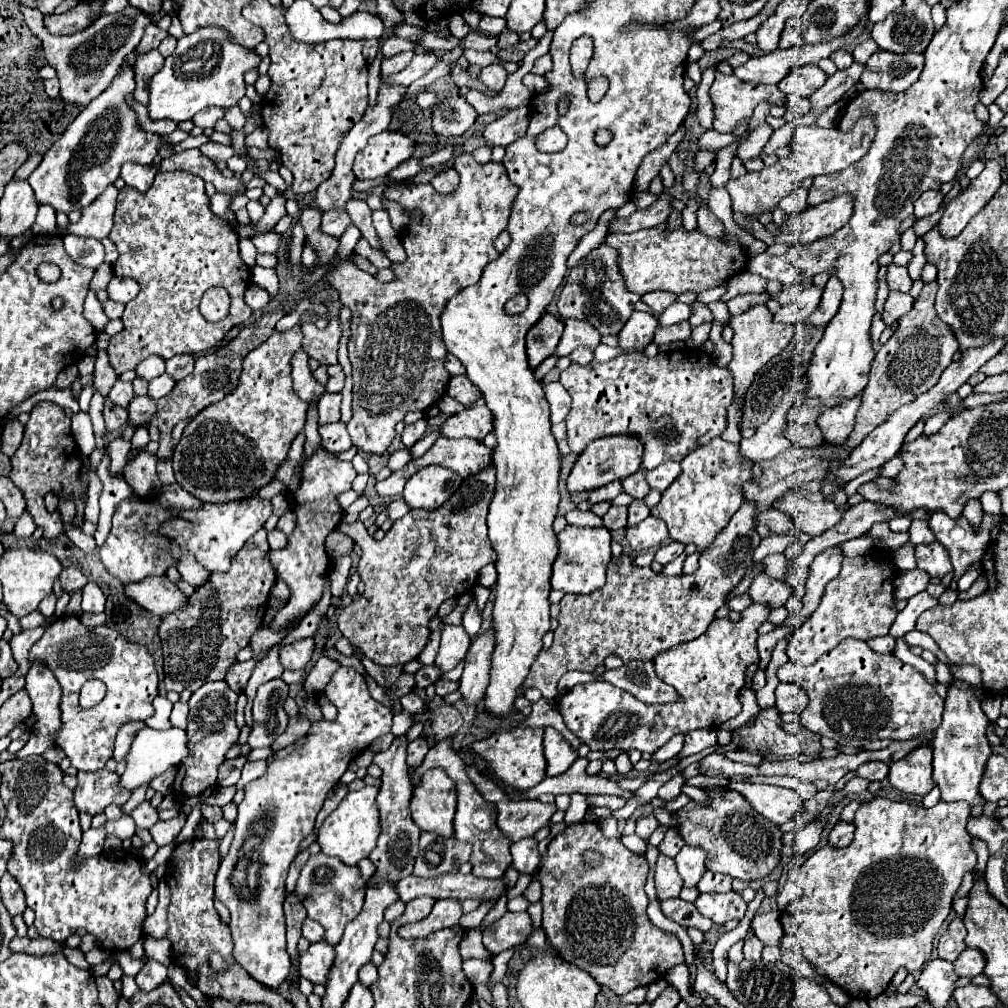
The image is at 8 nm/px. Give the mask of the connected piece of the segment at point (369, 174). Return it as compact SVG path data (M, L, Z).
M383 130L367 142L363 150L359 150L355 158L355 176L361 180L375 180L387 176L393 168L413 156L415 142L397 132L397 130Z

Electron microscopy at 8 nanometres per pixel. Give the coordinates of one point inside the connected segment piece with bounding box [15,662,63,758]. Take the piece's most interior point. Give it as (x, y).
(44, 690)

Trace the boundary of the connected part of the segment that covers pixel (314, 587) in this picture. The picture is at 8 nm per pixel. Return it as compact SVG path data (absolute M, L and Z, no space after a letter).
M319 446L309 458L301 460L299 486L291 492L297 526L293 534L287 538L287 546L283 550L269 550L271 566L275 568L279 580L283 580L291 590L287 604L267 624L267 628L271 628L273 632L295 630L299 622L305 618L305 614L321 600L325 592L329 564L331 564L325 550L325 538L329 532L333 532L339 526L343 518L343 508L337 496L351 490L355 476L357 472L351 462L339 460L335 454L327 452L323 446Z

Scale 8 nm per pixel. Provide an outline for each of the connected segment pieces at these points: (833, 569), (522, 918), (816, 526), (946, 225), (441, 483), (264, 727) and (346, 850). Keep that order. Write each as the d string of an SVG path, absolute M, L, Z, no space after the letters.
M827 548L813 560L811 576L807 580L807 592L803 596L803 608L797 614L789 614L789 618L783 622L783 626L791 630L787 634L787 638L791 638L791 634L801 626L801 622L805 622L815 612L827 582L839 574L841 560L843 560L843 556L837 548Z
M505 912L491 928L483 932L483 944L489 952L499 954L517 944L523 944L533 930L531 916L527 912Z
M795 490L783 502L779 502L779 510L789 514L809 536L819 536L833 528L849 508L849 502L837 506L833 500L823 498L823 494L811 494L803 490Z
M987 160L985 162L985 170L971 180L971 184L961 190L957 194L957 198L953 198L947 206L945 212L941 216L941 232L945 236L955 236L959 234L967 222L979 214L979 210L983 210L983 206L991 200L991 196L999 190L999 186L1003 184L1001 180L1001 166L997 160Z
M427 466L405 484L403 498L409 508L435 510L449 500L449 496L459 488L459 484L459 474L443 466Z
M269 680L257 688L253 700L253 730L249 734L251 748L265 748L275 742L279 734L287 728L287 714L283 710L285 700L289 698L289 686L281 680Z
M365 786L357 792L349 792L341 800L341 804L325 818L325 822L317 834L317 842L319 842L323 854L335 856L349 866L357 864L359 860L363 860L371 854L371 850L375 848L375 842L379 838L379 830L381 830L379 808L375 802L377 794L379 794L379 786Z

